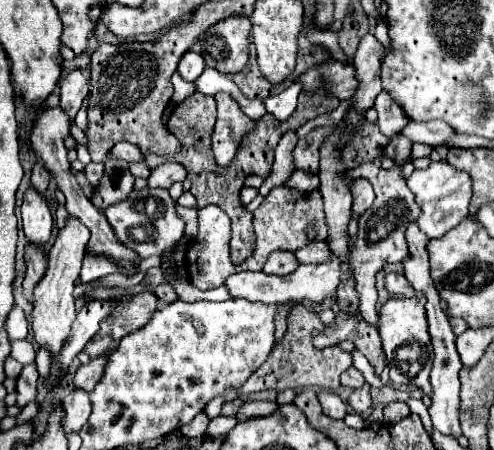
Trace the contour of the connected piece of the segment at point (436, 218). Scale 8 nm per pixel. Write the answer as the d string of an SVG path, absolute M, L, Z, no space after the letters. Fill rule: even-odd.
M432 162L426 170L414 170L406 182L416 198L416 204L422 210L418 226L428 238L444 236L448 230L460 224L464 216L468 216L468 204L472 198L470 176L466 172L458 172L456 168L448 166L448 162Z

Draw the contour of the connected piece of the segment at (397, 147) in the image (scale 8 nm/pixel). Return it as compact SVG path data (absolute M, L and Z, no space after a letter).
M394 136L392 140L390 140L390 144L386 146L386 150L384 150L384 154L388 156L388 158L392 158L394 162L396 162L396 166L404 166L404 162L410 158L410 154L412 154L412 142L408 140L408 138L402 138L402 136Z

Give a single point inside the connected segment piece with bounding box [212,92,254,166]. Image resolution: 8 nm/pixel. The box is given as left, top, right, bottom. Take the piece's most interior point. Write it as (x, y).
(232, 123)

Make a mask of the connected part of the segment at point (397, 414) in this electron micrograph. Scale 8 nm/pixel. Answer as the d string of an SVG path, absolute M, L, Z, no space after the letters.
M390 402L384 408L384 422L396 422L400 418L406 418L410 414L406 402Z

